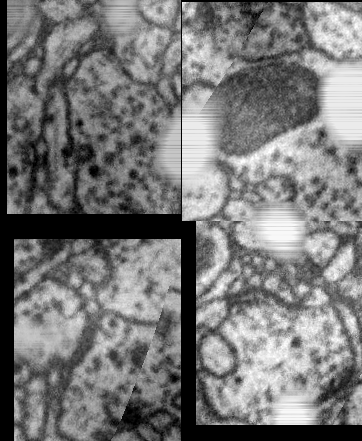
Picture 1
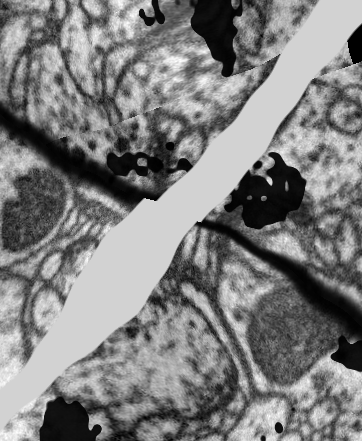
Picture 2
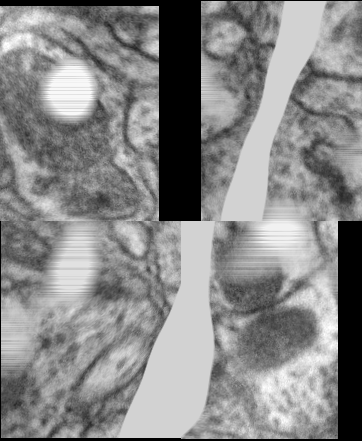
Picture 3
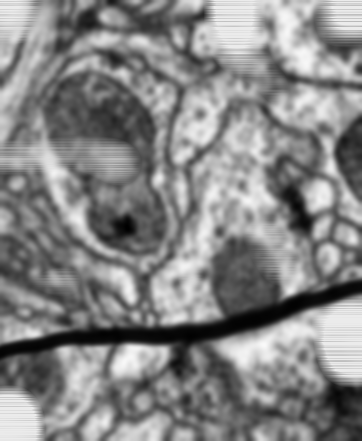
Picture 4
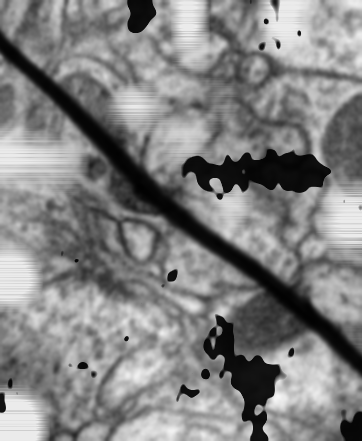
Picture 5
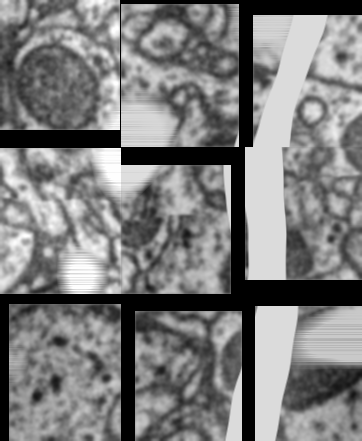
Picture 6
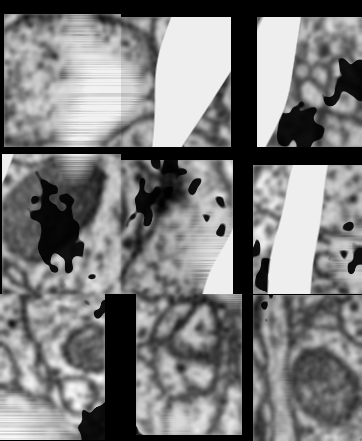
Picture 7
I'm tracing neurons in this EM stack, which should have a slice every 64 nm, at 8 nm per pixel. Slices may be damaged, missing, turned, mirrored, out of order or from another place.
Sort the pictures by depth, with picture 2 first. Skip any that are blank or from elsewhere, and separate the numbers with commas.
2, 1, 7, 6, 5, 3, 4

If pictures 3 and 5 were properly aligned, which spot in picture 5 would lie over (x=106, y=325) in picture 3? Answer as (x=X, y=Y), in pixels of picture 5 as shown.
(x=122, y=325)

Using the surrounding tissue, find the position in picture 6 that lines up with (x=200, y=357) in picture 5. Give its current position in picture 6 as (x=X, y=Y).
(x=212, y=385)

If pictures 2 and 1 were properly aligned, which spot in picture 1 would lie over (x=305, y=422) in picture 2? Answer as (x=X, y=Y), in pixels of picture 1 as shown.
(x=256, y=195)

